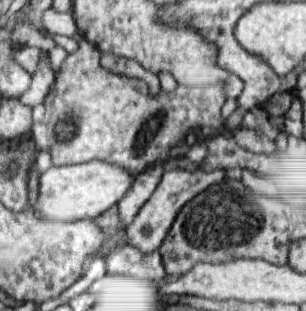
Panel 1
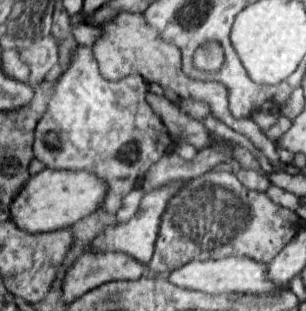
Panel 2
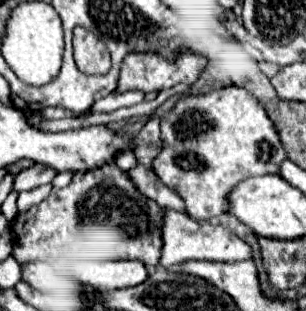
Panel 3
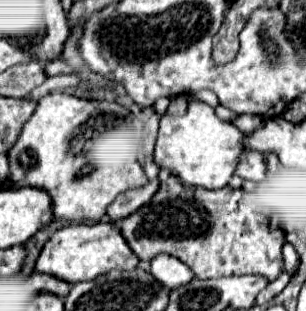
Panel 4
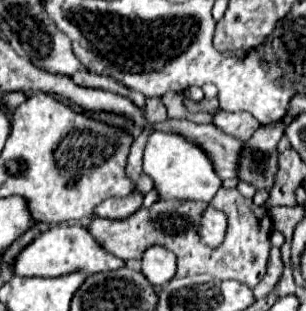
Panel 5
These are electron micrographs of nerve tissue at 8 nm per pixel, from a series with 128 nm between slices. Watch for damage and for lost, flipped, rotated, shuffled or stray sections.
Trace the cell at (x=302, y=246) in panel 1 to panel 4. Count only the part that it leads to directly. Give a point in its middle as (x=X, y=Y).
(x=193, y=304)

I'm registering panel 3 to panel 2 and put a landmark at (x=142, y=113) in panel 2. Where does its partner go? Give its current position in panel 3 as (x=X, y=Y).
(x=163, y=113)

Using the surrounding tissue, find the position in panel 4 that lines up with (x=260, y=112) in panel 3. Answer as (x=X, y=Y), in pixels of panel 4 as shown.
(x=45, y=112)

